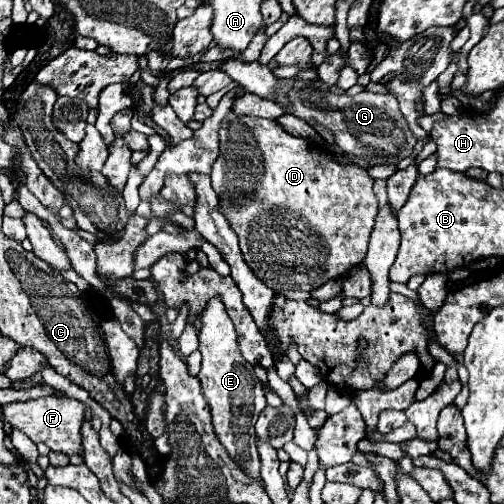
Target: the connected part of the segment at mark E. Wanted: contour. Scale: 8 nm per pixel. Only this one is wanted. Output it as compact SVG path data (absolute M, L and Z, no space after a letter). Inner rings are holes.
M221 298L209 300L205 312L201 314L201 328L199 328L199 352L203 356L201 370L197 374L203 394L209 402L213 428L219 442L225 446L229 456L253 478L259 478L259 456L255 446L255 432L253 424L257 422L259 412L265 408L265 394L261 388L259 378L253 372L253 366L241 356L235 326L229 320Z

